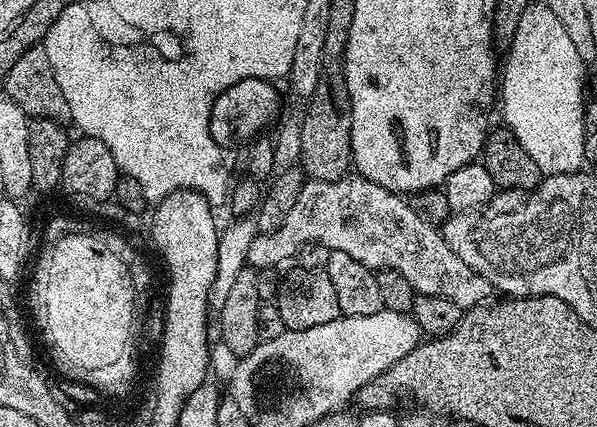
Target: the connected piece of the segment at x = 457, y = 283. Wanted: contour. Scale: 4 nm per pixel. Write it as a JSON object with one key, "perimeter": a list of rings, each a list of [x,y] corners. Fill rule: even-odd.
{"perimeter":[[[346,175],[335,182],[306,180],[303,191],[299,191],[299,199],[295,199],[295,207],[291,207],[287,219],[283,219],[283,227],[270,233],[258,232],[251,248],[247,250],[248,268],[258,271],[276,270],[276,265],[281,265],[284,261],[292,262],[307,243],[326,245],[331,251],[344,251],[351,255],[351,259],[359,259],[359,263],[374,271],[399,271],[399,275],[403,275],[403,279],[411,283],[414,294],[451,299],[462,311],[488,302],[492,298],[489,296],[494,296],[495,293],[493,285],[487,283],[487,279],[483,279],[479,271],[471,271],[471,267],[467,267],[467,263],[463,263],[463,259],[459,259],[459,255],[455,255],[455,251],[447,247],[445,236],[438,226],[428,225],[426,221],[419,219],[412,204],[402,194],[379,187],[379,183],[366,181],[360,175]]]}

